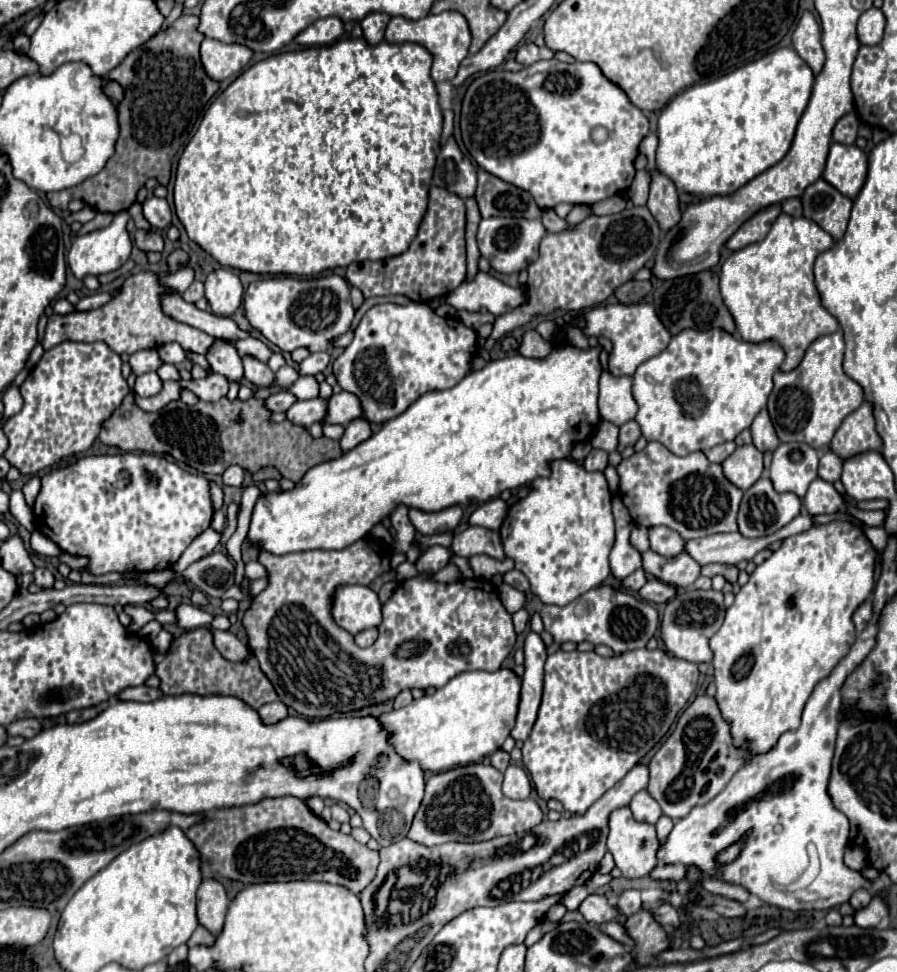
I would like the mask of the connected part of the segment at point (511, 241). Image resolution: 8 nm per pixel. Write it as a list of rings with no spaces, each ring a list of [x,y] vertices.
[[[489,217],[479,223],[477,231],[477,243],[479,251],[485,259],[489,259],[491,269],[497,273],[519,273],[529,267],[539,255],[539,241],[545,235],[545,227],[541,225],[539,219],[515,219],[515,217]]]

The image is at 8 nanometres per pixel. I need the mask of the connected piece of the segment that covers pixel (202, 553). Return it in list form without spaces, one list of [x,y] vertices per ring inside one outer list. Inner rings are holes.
[[[215,529],[203,531],[199,537],[195,537],[195,541],[189,545],[189,549],[179,557],[179,561],[173,565],[173,569],[177,573],[185,571],[191,563],[195,563],[195,561],[199,561],[199,559],[213,553],[213,549],[217,547],[219,541],[221,541],[221,535]]]

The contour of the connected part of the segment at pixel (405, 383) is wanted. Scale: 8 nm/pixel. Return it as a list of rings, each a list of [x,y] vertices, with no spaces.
[[[411,301],[409,305],[383,303],[371,307],[355,329],[349,347],[335,359],[333,373],[343,391],[355,393],[363,401],[363,417],[371,423],[383,423],[401,415],[415,399],[429,391],[443,391],[457,385],[471,369],[477,335],[457,317],[439,317],[429,305]]]

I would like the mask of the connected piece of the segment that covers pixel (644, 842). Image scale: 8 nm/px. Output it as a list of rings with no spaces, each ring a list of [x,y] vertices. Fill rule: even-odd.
[[[609,821],[607,849],[611,851],[615,865],[621,869],[623,877],[645,877],[645,875],[649,875],[649,871],[657,865],[655,841],[657,841],[655,825],[637,821],[637,827],[625,827],[625,821]]]

